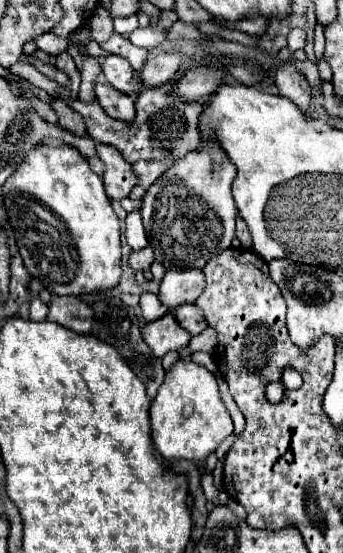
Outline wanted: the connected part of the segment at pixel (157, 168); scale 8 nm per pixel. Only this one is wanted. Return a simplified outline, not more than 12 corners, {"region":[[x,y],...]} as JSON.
{"region":[[137,161],[139,185],[131,199],[141,199],[147,187],[173,165],[167,161]]}

